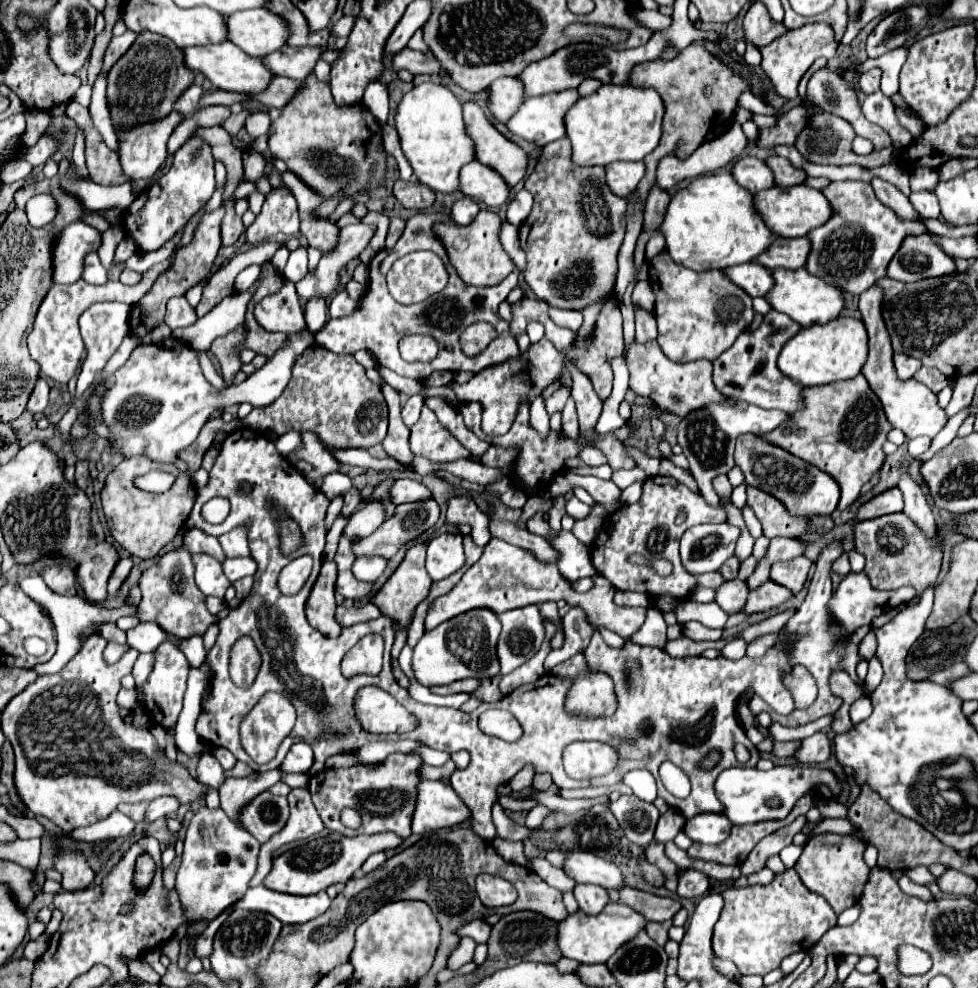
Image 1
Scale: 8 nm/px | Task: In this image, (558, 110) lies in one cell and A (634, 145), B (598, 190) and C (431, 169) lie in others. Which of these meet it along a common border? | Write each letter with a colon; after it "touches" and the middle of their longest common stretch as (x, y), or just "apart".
A: touches (565, 116)
B: touches (553, 141)
C: apart

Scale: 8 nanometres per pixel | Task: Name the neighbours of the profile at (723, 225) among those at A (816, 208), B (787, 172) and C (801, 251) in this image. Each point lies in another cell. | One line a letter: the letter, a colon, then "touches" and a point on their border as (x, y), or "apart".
A: touches (763, 216)
B: apart
C: touches (768, 249)

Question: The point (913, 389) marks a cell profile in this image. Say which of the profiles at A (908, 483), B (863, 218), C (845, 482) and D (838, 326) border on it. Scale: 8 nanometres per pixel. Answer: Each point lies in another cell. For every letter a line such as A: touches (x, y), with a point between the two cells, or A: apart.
A: apart
B: touches (867, 288)
C: touches (878, 398)
D: touches (867, 343)

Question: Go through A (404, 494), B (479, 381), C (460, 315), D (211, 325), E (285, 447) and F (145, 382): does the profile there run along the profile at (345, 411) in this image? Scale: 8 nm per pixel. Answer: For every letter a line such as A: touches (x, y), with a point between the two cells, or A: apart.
A: apart
B: apart
C: touches (333, 351)
D: apart
E: touches (290, 430)
F: touches (287, 382)

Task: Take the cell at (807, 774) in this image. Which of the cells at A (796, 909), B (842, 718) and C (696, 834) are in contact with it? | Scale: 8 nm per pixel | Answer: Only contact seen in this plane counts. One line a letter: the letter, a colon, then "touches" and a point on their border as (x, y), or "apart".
A: apart
B: apart
C: touches (728, 819)

